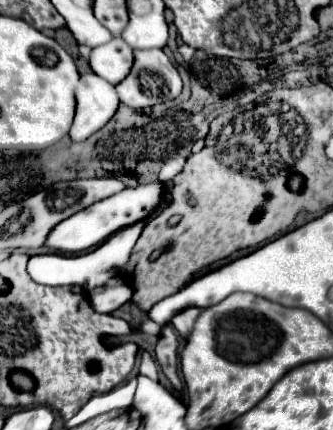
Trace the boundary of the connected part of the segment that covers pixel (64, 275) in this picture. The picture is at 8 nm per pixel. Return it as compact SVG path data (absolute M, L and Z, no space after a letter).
M141 221L135 223L135 225L129 225L129 227L121 229L121 231L117 231L115 235L111 235L95 251L83 253L83 255L75 255L75 257L57 255L57 253L35 255L35 257L29 259L27 271L29 271L31 279L41 283L41 285L79 285L79 287L83 287L87 291L93 289L93 287L101 287L129 263L131 251L133 251L133 247L135 247L135 243L137 243L137 239L141 235L141 229L143 229Z

